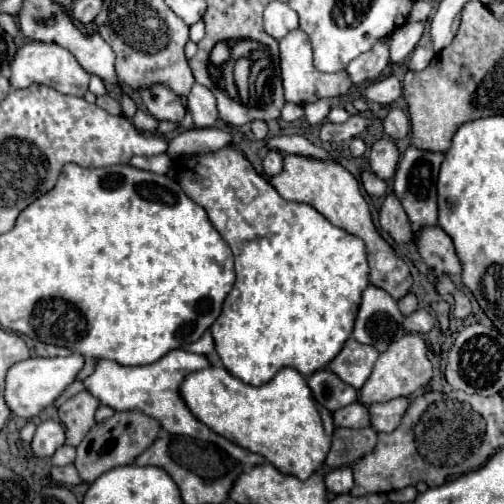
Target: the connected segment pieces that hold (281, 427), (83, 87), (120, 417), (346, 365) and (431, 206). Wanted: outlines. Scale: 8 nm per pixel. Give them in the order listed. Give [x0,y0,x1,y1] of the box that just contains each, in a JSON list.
[[181,365,335,479],[11,43,89,97],[75,411,161,483],[329,337,379,389],[393,145,445,231]]

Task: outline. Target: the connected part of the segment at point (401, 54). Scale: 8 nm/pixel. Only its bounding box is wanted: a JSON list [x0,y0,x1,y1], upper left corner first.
[391,21,427,63]

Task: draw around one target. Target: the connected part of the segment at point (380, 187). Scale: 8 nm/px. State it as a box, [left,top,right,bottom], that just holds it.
[361,171,387,197]

